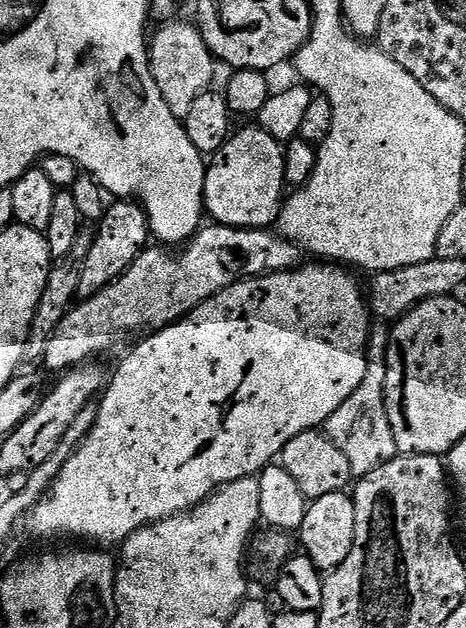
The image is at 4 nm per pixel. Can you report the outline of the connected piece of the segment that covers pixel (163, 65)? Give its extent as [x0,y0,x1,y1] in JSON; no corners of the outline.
[150,23,218,118]

